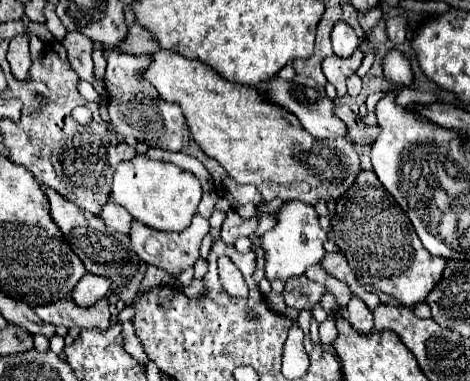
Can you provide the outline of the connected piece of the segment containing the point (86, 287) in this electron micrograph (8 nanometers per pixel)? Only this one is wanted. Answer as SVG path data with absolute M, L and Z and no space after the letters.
M82 276L80 282L76 284L76 288L72 290L70 294L70 300L76 304L76 306L92 306L96 304L100 298L104 298L108 294L108 280L104 280L102 276Z

